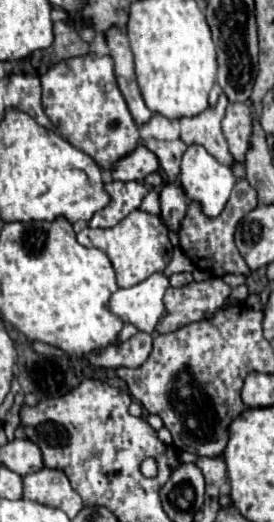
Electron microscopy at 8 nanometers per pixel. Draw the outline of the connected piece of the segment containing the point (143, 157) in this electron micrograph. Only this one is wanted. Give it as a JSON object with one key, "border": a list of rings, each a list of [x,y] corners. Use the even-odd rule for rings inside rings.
{"border":[[[138,146],[130,154],[122,156],[110,170],[114,180],[142,180],[146,174],[158,170],[158,158],[146,148]]]}

